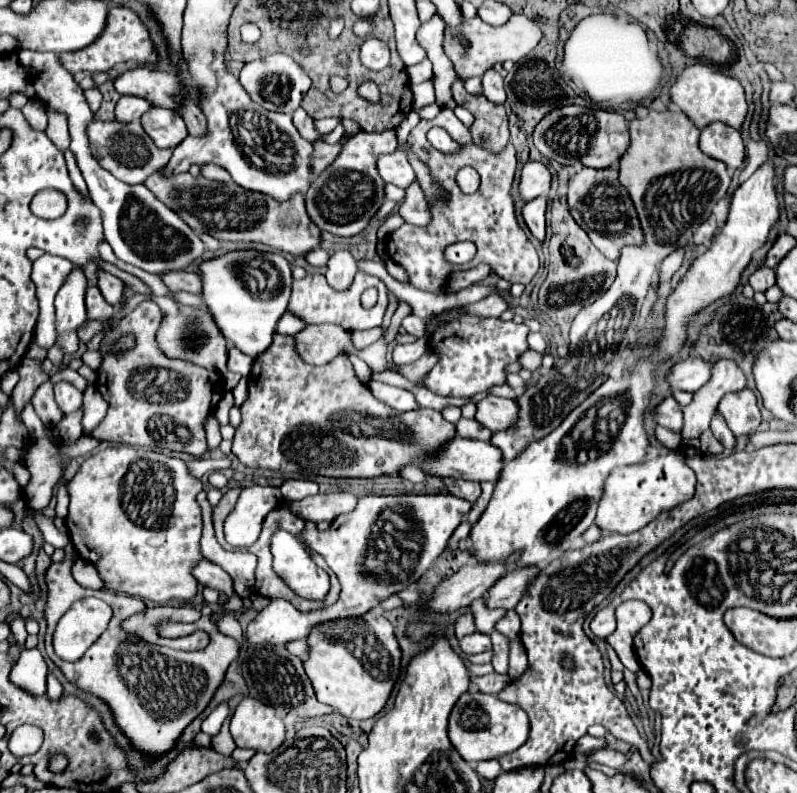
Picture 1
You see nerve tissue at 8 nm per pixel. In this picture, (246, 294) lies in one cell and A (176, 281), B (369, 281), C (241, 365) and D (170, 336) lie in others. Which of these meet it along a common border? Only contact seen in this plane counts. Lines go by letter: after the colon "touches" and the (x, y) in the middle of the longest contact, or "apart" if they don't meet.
A: touches (200, 281)
B: touches (290, 295)
C: touches (242, 351)
D: touches (215, 324)

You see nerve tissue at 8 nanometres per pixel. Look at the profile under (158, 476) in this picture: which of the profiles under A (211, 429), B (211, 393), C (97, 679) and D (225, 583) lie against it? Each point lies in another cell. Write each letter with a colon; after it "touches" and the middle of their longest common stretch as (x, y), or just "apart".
A: apart
B: touches (160, 449)
C: touches (125, 593)
D: touches (192, 569)

